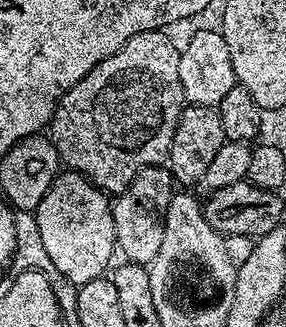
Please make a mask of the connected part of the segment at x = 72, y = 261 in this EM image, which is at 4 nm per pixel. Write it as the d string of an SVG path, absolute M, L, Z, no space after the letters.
M62 172L51 183L47 195L43 195L35 216L39 239L43 239L47 255L51 255L51 263L59 267L59 271L72 285L80 287L83 283L91 283L91 279L106 276L113 253L115 257L117 236L113 206L102 189L92 185L79 173Z

